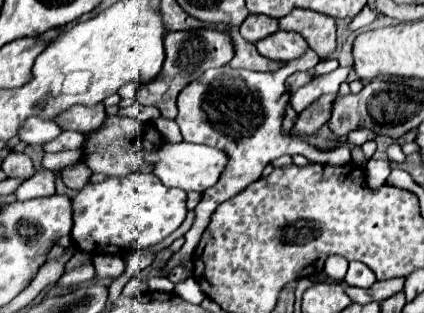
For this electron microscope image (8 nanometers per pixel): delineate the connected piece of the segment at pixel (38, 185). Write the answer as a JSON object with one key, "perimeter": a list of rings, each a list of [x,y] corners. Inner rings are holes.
{"perimeter":[[[46,170],[46,172],[36,172],[34,178],[28,178],[22,182],[16,190],[18,200],[30,200],[30,198],[42,198],[42,196],[52,196],[54,194],[54,180],[62,172],[60,170]]]}

